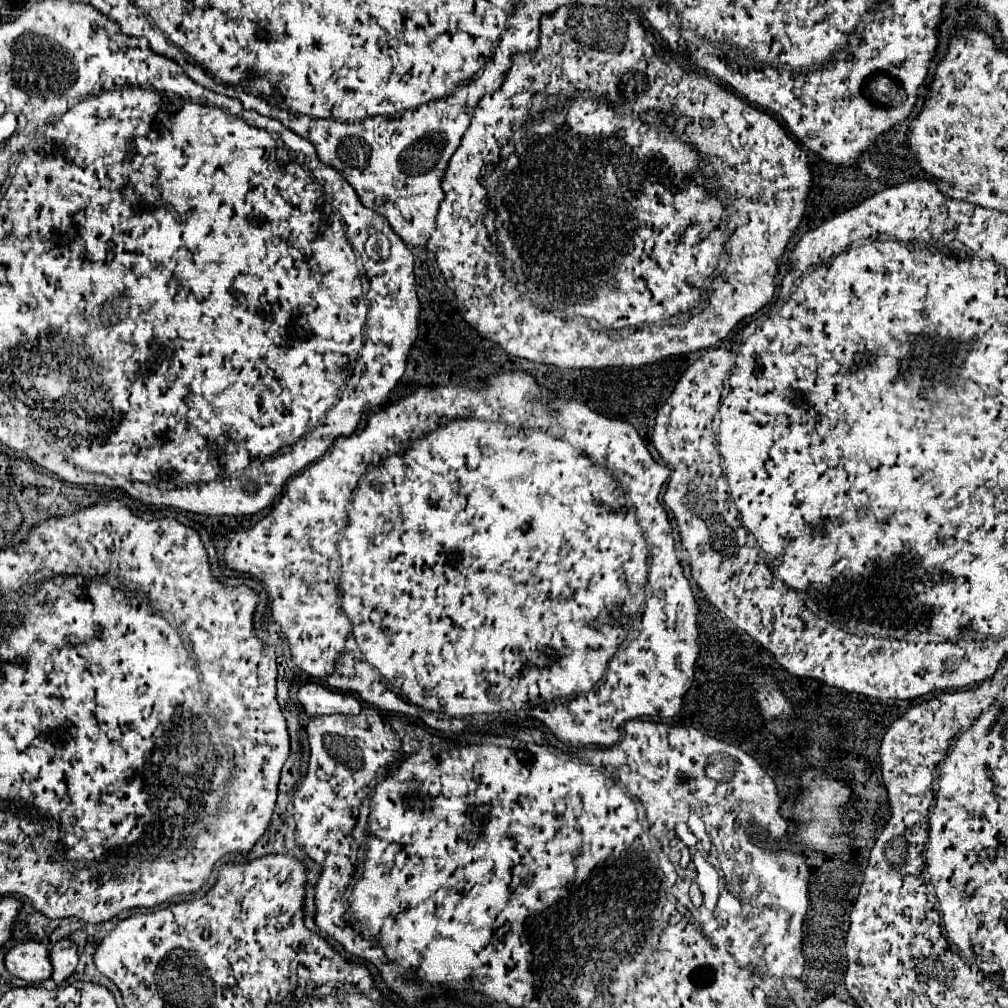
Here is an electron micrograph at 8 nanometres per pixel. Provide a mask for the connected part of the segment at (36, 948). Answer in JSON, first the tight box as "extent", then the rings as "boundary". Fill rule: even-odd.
{"extent":[4,942,52,984],"boundary":[[[26,942],[12,948],[4,958],[6,970],[26,982],[40,984],[52,976],[50,952],[40,942]]]}

